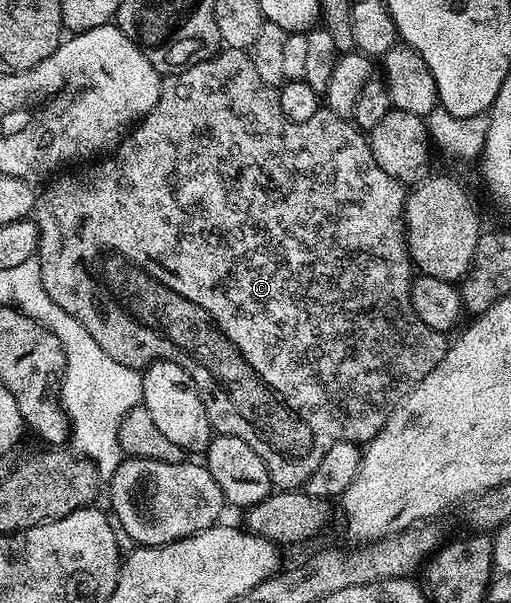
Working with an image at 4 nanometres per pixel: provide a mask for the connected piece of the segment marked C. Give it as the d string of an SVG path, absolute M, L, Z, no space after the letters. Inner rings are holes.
M223 49L205 61L194 63L191 67L185 67L168 74L162 80L159 100L155 108L144 119L139 120L134 130L114 148L113 153L100 158L99 161L100 163L96 167L87 167L84 171L73 172L72 175L60 174L58 177L52 178L46 184L48 187L41 191L41 194L35 200L33 218L39 226L37 258L49 297L53 301L57 301L57 305L61 305L61 309L65 309L65 313L69 313L69 317L77 317L77 321L81 321L81 325L85 325L85 329L89 329L89 333L101 345L101 349L105 349L105 353L109 353L115 361L121 361L123 365L129 365L136 369L146 369L161 359L169 359L173 363L182 365L191 374L191 380L195 383L195 386L205 396L207 416L212 428L220 435L241 437L241 441L245 441L245 445L249 445L265 461L271 473L271 482L276 488L302 488L308 477L317 469L317 465L321 465L321 457L325 457L325 453L329 453L329 449L333 449L333 445L337 445L337 441L348 439L350 443L360 445L370 443L373 436L383 428L385 421L391 416L391 412L399 406L399 402L426 375L433 373L433 369L437 369L441 357L445 357L449 343L444 332L429 329L429 325L425 325L425 321L421 321L421 317L417 317L417 313L411 304L411 285L413 282L411 271L413 272L413 264L410 249L407 247L407 218L405 216L408 188L401 180L394 179L388 173L385 173L380 165L377 165L377 161L374 160L374 155L371 152L368 136L348 116L321 109L317 113L313 113L313 117L309 117L309 121L298 123L289 117L285 117L276 88L265 82L261 73L257 73L251 56L246 50Z

